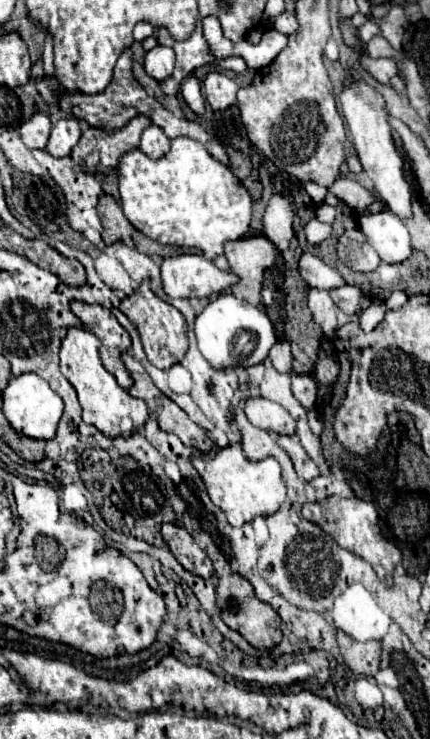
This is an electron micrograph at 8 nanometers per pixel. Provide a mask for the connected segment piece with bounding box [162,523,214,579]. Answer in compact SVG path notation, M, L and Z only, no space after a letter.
M164 523L162 527L162 537L168 543L170 551L174 553L174 557L178 559L178 563L194 573L200 575L204 579L210 579L214 575L214 567L212 561L208 559L208 555L196 545L196 541L190 537L190 533L176 523Z

